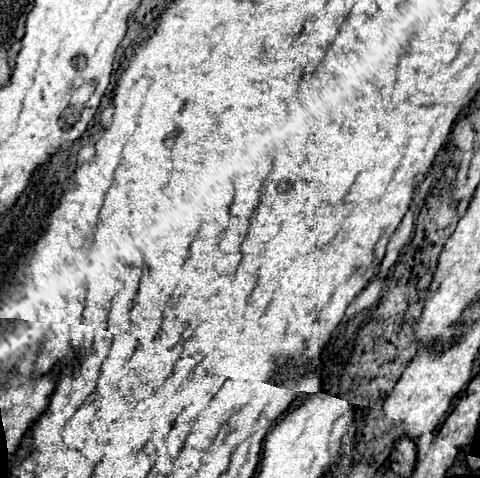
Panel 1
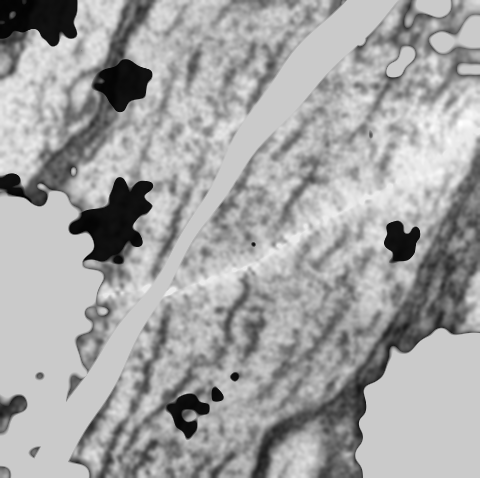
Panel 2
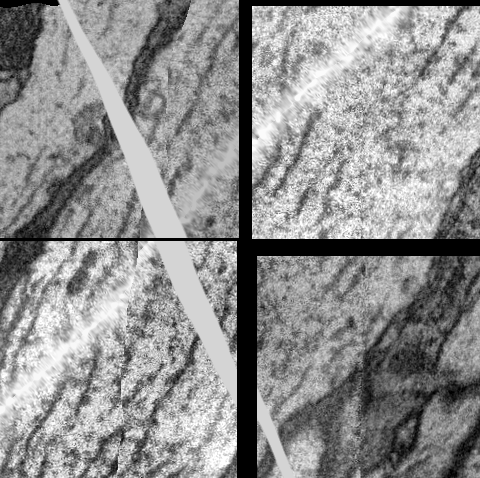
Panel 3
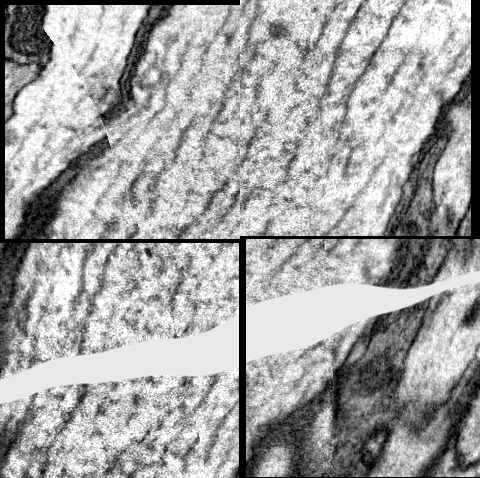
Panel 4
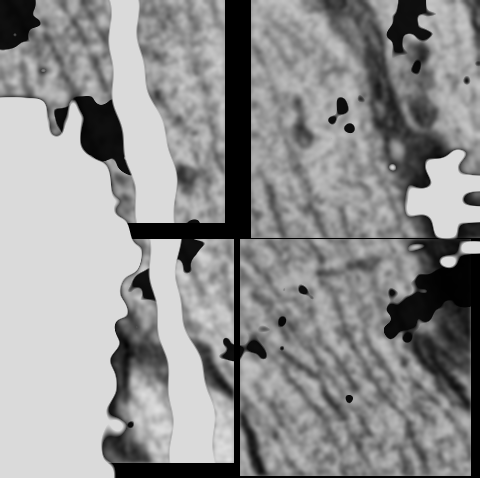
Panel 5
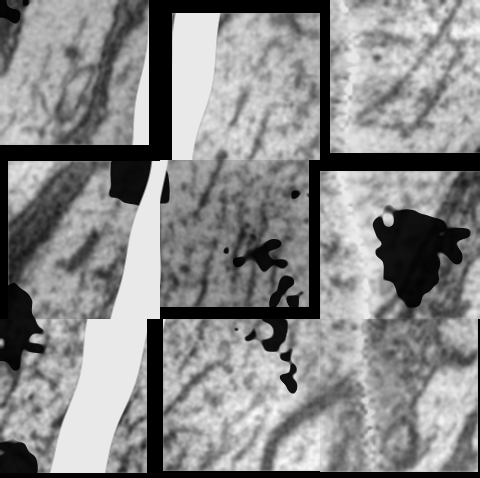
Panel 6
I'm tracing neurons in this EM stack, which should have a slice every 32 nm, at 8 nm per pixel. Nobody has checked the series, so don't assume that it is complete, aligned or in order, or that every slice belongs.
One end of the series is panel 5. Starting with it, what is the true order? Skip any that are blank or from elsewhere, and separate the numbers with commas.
5, 1, 6, 2, 3, 4

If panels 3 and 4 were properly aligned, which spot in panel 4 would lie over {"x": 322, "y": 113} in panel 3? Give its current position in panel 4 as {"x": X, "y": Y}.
{"x": 270, "y": 113}

